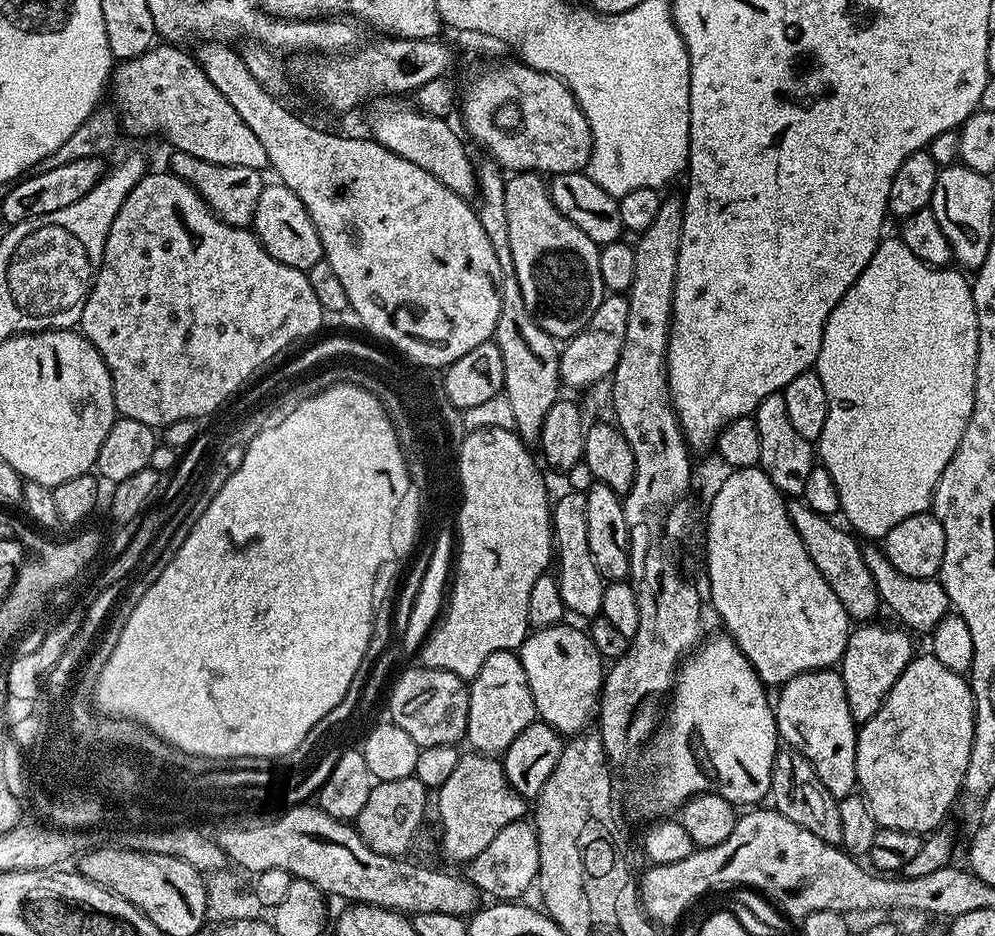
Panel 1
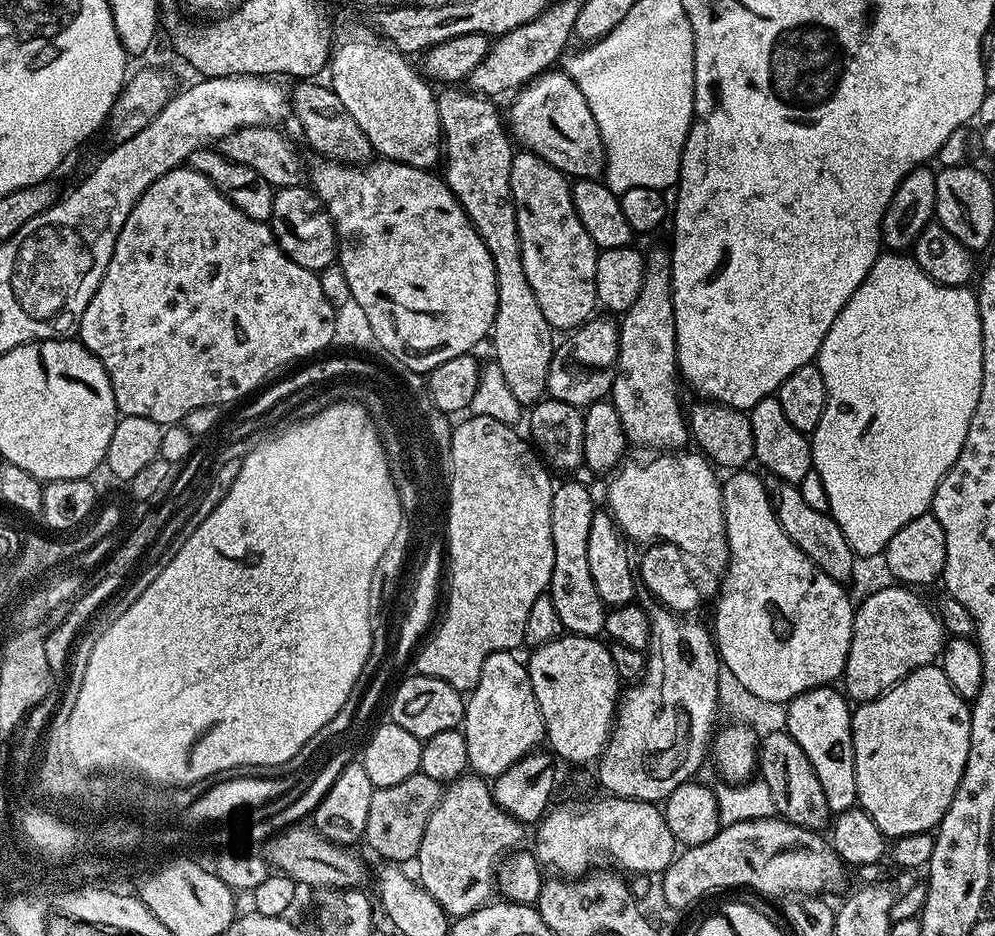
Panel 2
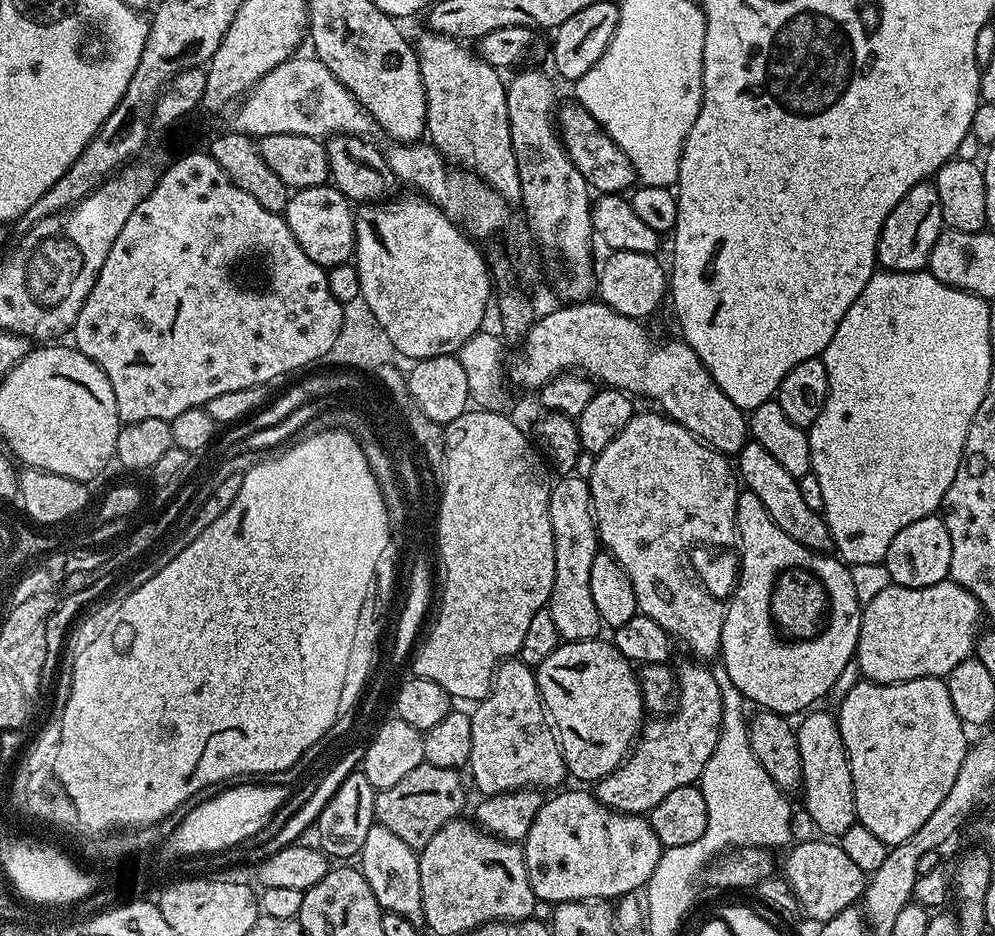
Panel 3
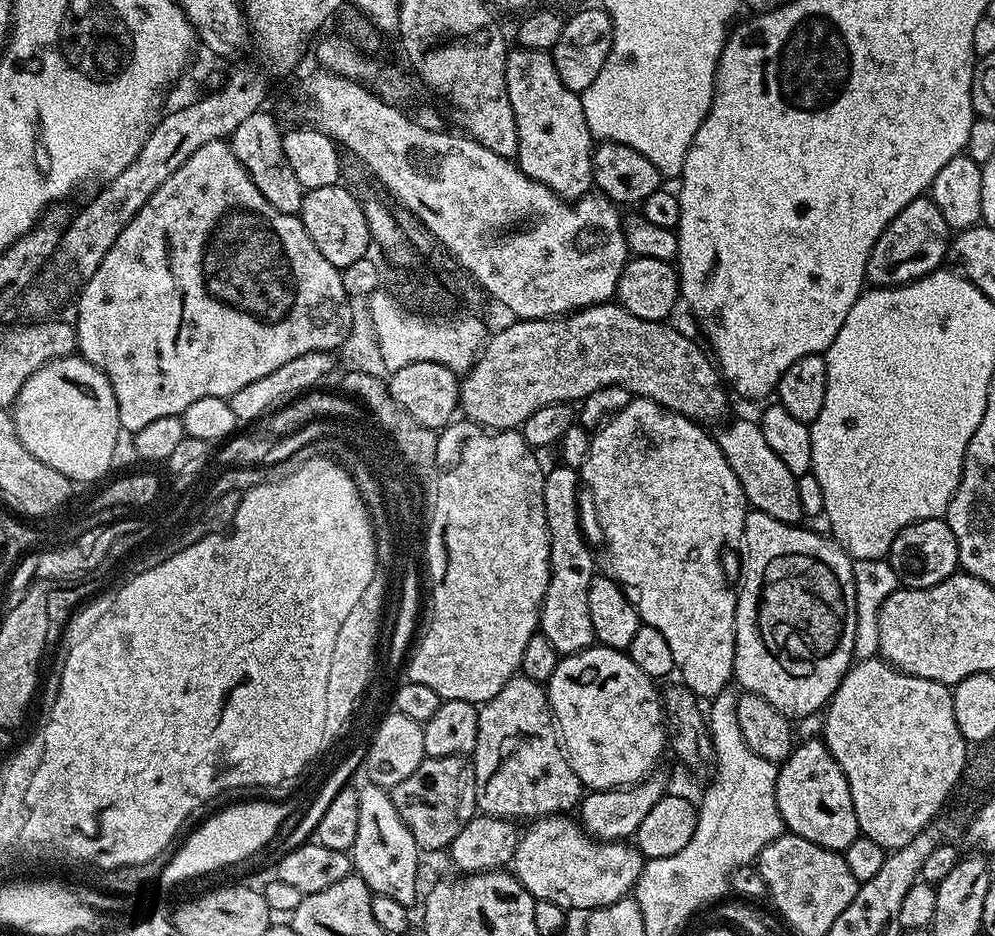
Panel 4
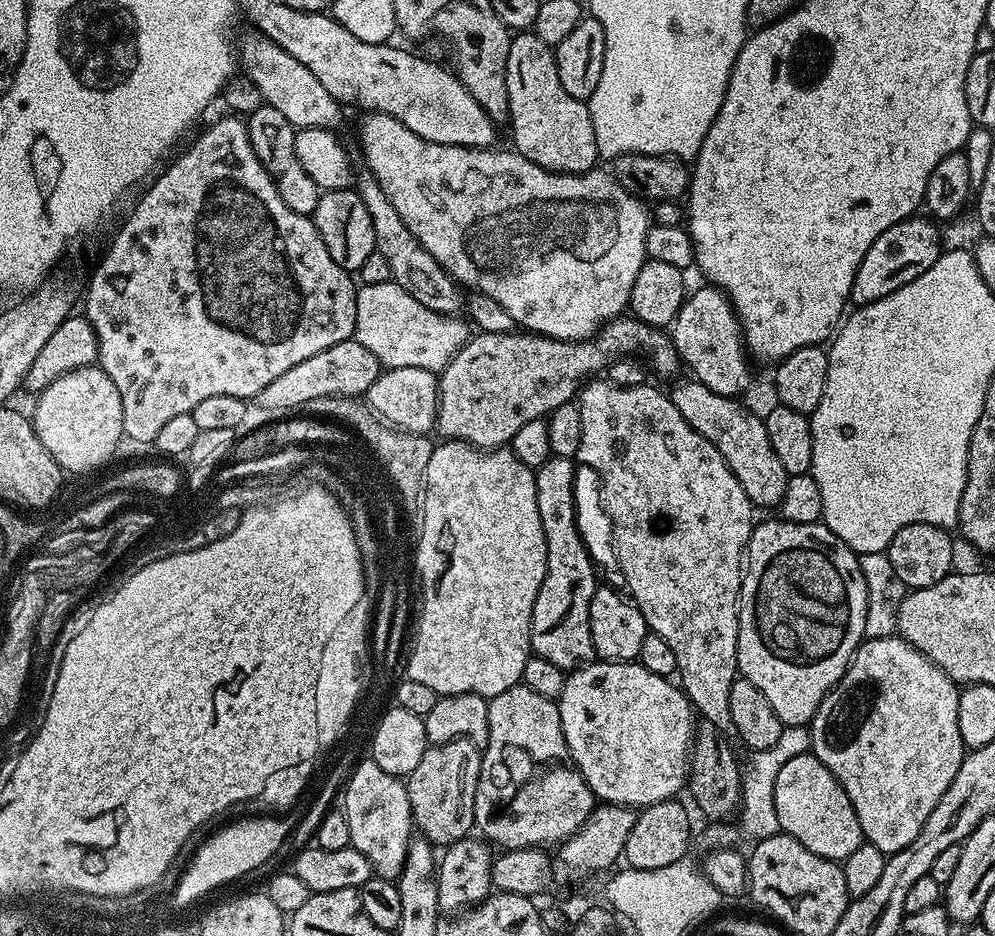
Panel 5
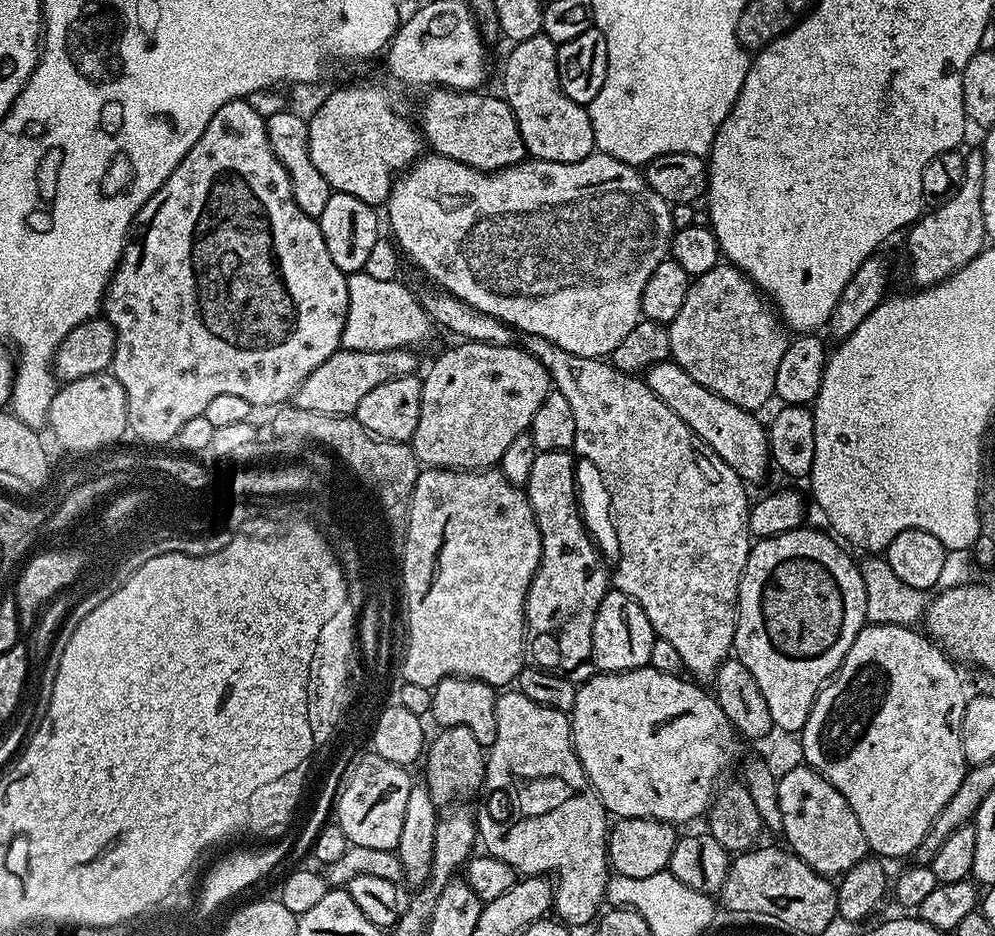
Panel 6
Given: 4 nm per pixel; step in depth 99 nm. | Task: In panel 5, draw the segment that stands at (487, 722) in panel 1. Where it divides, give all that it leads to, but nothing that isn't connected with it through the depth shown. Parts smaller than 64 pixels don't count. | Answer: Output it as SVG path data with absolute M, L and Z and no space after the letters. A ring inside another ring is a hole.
M521 682L491 697L488 713L490 734L488 744L482 749L478 790L474 794L475 827L478 832L480 828L479 835L493 845L501 844L499 847L504 850L544 848L548 844L556 846L569 840L591 814L594 797L568 752L566 738L562 734L559 703L542 698L542 694L530 690Z

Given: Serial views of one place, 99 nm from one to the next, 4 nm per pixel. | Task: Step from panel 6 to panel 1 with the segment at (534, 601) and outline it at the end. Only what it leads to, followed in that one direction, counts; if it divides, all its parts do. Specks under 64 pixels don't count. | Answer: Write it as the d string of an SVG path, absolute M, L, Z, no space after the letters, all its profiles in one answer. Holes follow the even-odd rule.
M564 490L552 504L552 538L554 541L554 575L562 602L569 613L591 618L601 615L602 594L606 581L598 574L590 554L590 541L586 531L586 498L583 492Z

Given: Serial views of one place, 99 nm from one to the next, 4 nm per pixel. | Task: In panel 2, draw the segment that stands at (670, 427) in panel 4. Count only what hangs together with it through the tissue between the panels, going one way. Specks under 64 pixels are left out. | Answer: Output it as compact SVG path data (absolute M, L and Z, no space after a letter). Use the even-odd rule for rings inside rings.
M673 450L663 454L653 455L649 464L621 463L615 472L611 473L608 484L607 511L611 512L616 520L616 525L625 537L632 542L638 540L644 546L653 542L665 541L674 543L676 540L692 536L694 522L706 522L712 520L718 525L721 514L724 513L724 490L721 477L711 460L699 451Z

